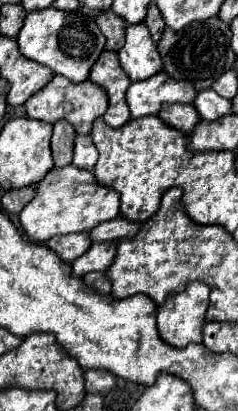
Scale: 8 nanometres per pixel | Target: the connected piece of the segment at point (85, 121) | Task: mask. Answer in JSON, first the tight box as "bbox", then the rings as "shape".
{"bbox":[25,75,107,135],"shape":[[[53,75],[51,83],[47,83],[47,87],[43,91],[37,91],[33,97],[27,99],[25,109],[27,109],[27,117],[39,119],[45,123],[53,123],[57,119],[67,119],[75,127],[77,133],[87,135],[91,131],[93,121],[107,111],[107,93],[91,81],[71,83],[69,79],[65,79],[61,75]]]}

